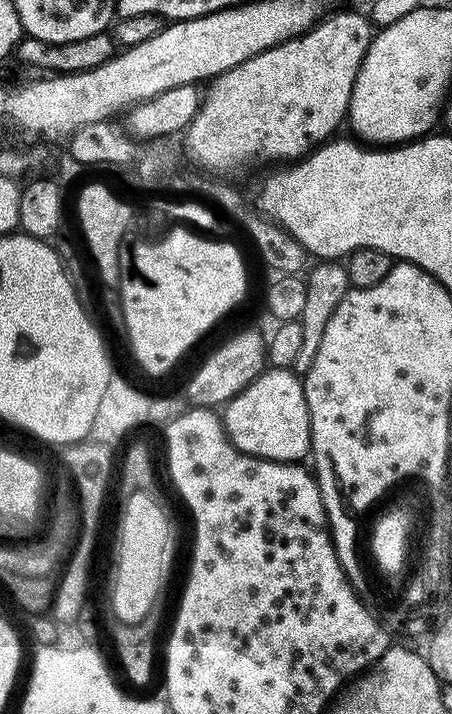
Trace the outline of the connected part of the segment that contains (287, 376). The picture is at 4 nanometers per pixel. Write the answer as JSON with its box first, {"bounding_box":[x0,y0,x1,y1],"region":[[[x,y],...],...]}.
{"bounding_box":[222,367,312,462],"region":[[[269,367],[222,408],[228,441],[247,456],[277,462],[300,462],[311,453],[312,431],[301,377],[286,368]]]}

